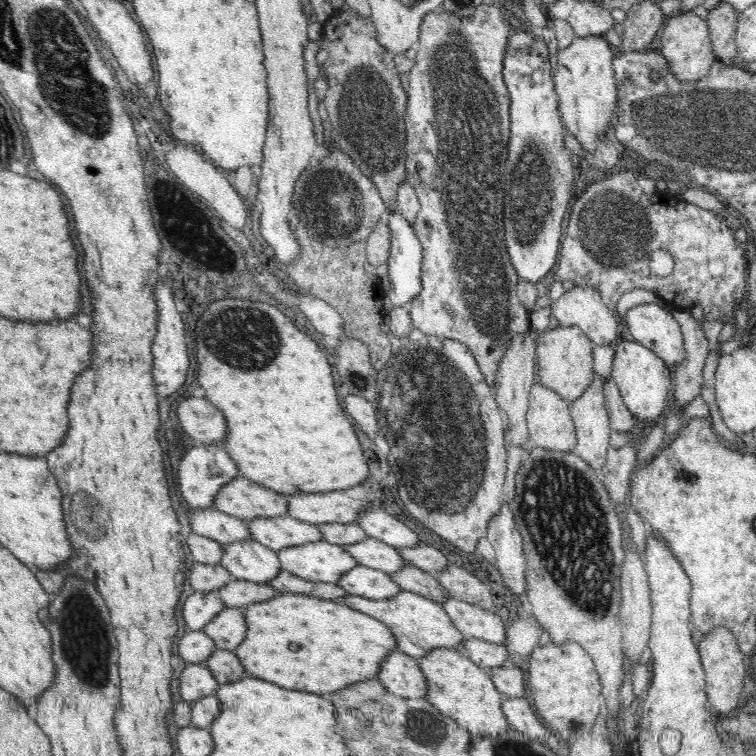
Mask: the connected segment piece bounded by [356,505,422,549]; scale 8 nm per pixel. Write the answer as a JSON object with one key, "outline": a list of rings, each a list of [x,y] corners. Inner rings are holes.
{"outline":[[[370,505],[359,515],[356,522],[372,537],[394,548],[413,547],[422,542],[418,535],[402,521],[402,518],[391,516],[386,511]]]}

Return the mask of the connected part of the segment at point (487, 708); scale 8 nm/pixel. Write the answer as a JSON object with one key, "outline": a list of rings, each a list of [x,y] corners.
{"outline":[[[444,647],[428,651],[418,661],[428,685],[425,699],[442,715],[464,726],[474,738],[511,728],[502,710],[504,696],[498,692],[485,668],[472,662],[462,652]]]}

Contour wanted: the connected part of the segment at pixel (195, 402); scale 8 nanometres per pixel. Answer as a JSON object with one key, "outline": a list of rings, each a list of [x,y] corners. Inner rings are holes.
{"outline":[[[190,394],[174,410],[181,428],[197,444],[220,445],[226,436],[226,420],[208,400]]]}

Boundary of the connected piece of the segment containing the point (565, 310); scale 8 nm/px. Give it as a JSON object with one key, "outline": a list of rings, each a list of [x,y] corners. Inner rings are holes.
{"outline":[[[580,286],[564,292],[557,300],[552,301],[551,316],[556,318],[559,327],[579,327],[580,331],[596,346],[614,345],[618,340],[618,319],[615,312],[608,309],[599,290],[595,286]]]}

